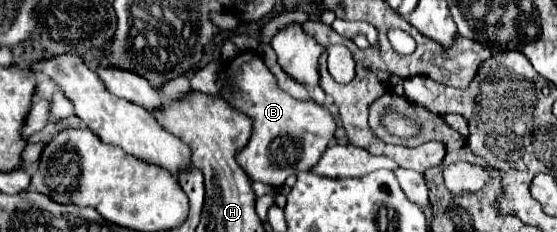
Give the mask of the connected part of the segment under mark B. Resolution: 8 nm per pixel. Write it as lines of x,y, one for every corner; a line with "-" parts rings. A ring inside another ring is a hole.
244,51
232,61
224,63
224,73
226,87
222,97
252,119
252,137
246,147
236,153
238,165
252,177
252,181
282,187
288,175
312,169
336,131
336,121
330,111
312,99
298,101
284,93
264,65
262,57
252,51

